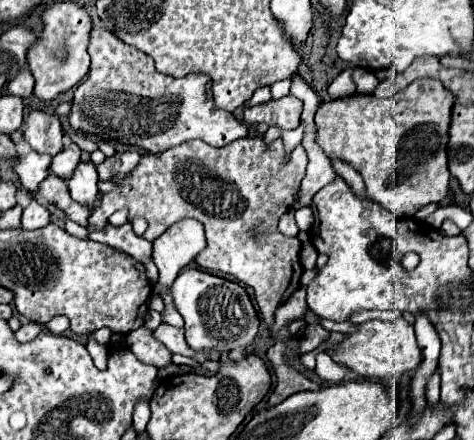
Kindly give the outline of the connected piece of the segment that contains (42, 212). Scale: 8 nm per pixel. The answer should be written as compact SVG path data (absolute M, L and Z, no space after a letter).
M32 200L22 212L22 228L26 230L38 230L48 222L50 222L50 212L36 200Z

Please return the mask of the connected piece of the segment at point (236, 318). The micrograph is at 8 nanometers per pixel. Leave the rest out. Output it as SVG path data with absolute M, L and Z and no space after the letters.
M188 268L178 274L172 286L174 304L184 318L186 342L194 350L234 350L246 348L258 330L258 318L246 290L230 280L218 278L214 274Z

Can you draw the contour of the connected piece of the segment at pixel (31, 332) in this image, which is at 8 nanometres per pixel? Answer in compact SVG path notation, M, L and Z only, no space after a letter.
M24 324L24 326L20 326L18 330L16 330L16 340L18 342L30 342L32 338L36 338L38 334L40 334L40 330L42 330L42 326L38 326L38 324Z

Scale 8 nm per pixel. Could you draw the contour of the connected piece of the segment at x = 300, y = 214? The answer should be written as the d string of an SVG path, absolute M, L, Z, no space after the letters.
M306 206L306 208L300 208L298 212L296 212L296 224L298 224L298 228L300 230L308 230L310 226L312 226L312 222L314 222L314 218L312 218L312 210Z

